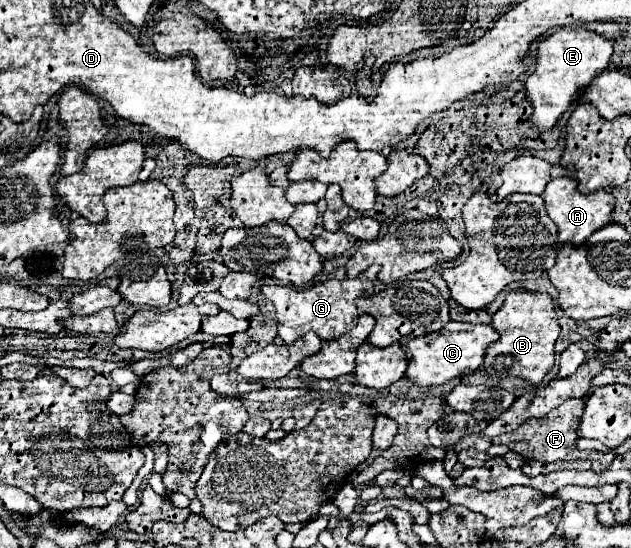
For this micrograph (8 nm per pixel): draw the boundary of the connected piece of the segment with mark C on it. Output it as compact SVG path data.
M447 322L447 326L439 332L425 336L405 336L399 344L409 356L409 366L405 376L417 386L435 386L445 384L455 376L465 376L475 372L481 362L485 348L491 342L497 342L499 334L491 328L491 324L465 324L465 322Z

